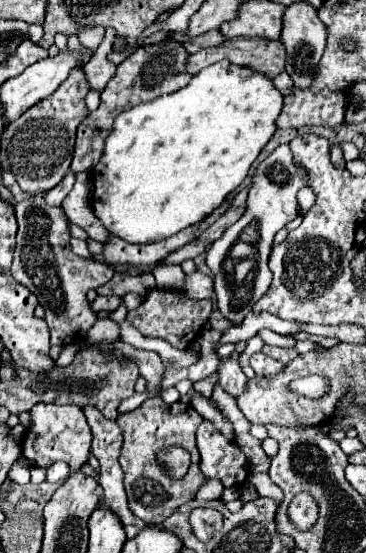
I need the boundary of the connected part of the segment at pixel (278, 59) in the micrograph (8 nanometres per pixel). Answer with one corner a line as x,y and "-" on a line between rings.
236,38
226,40
218,48
204,48
190,56
186,62
188,74
198,74
202,68
216,64
220,60
228,60
236,66
248,66
254,72
264,74
266,78
274,78
284,70
286,50
278,40
266,42
264,38

